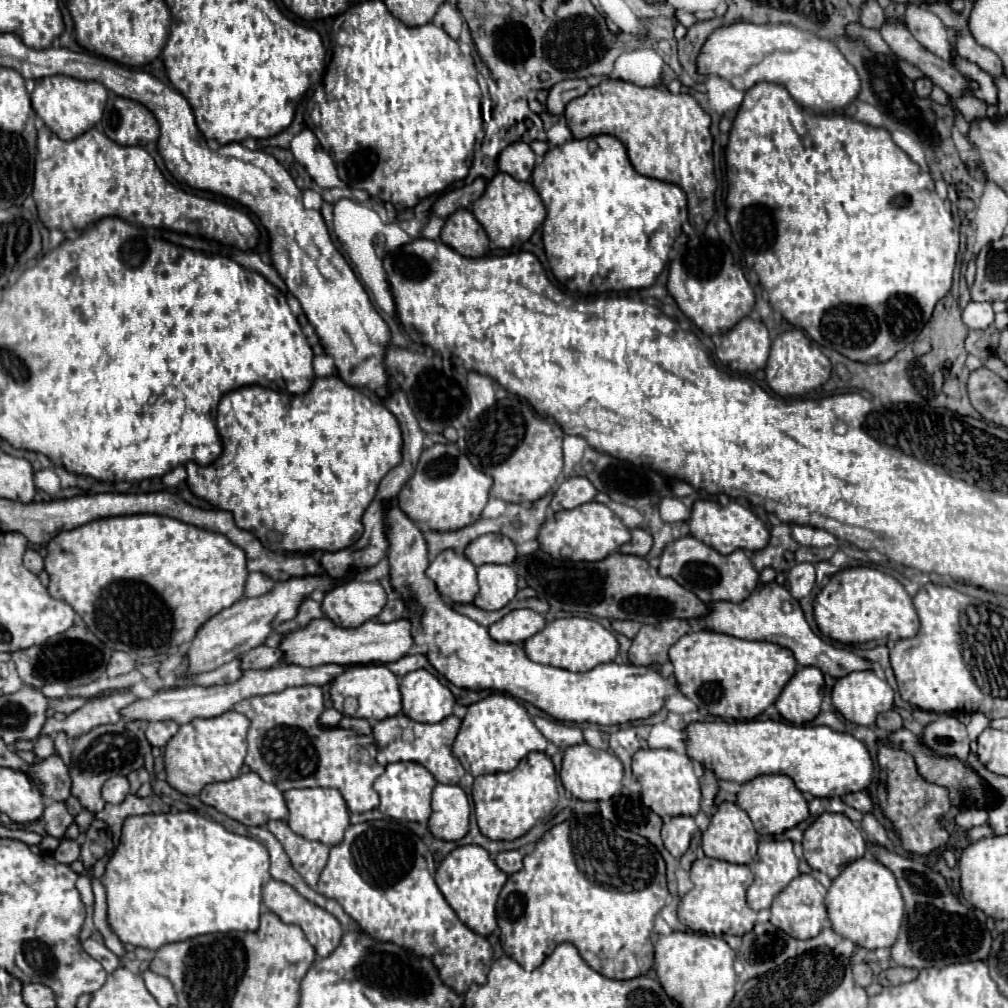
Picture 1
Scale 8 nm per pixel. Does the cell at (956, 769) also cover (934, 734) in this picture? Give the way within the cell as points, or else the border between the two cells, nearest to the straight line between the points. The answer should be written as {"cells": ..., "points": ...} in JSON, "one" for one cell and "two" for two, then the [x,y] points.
{"cells":"two","points":[[920,732],[920,739],[923,745],[933,755],[947,756],[948,758],[955,756],[957,759],[967,763]]}

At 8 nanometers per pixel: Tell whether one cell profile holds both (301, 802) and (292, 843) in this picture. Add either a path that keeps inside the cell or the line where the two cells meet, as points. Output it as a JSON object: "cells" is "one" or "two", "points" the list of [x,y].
{"cells":"two","points":[[287,821],[292,832],[295,832],[298,836],[302,836],[306,840],[322,842],[322,844],[327,844],[331,847]]}

